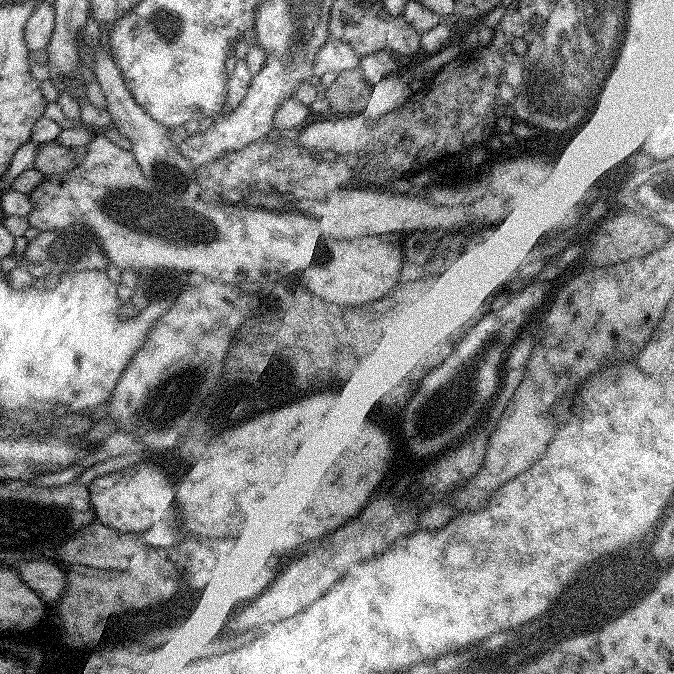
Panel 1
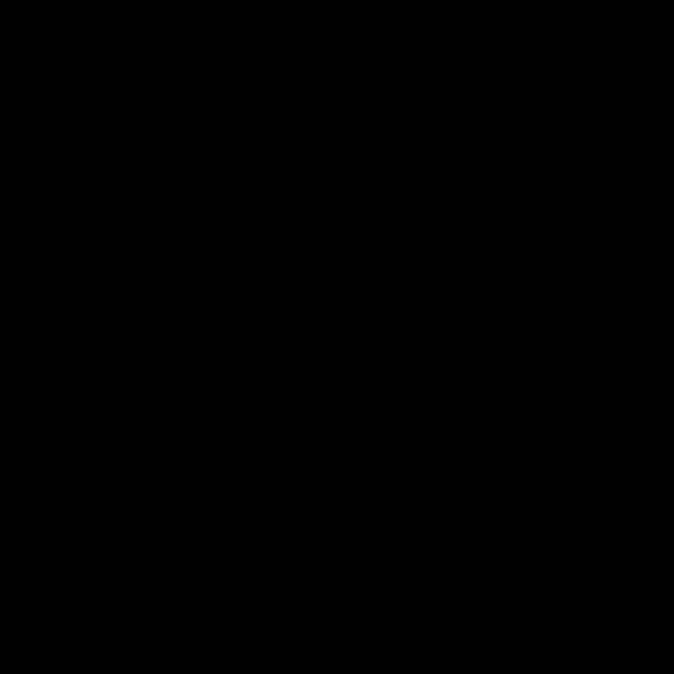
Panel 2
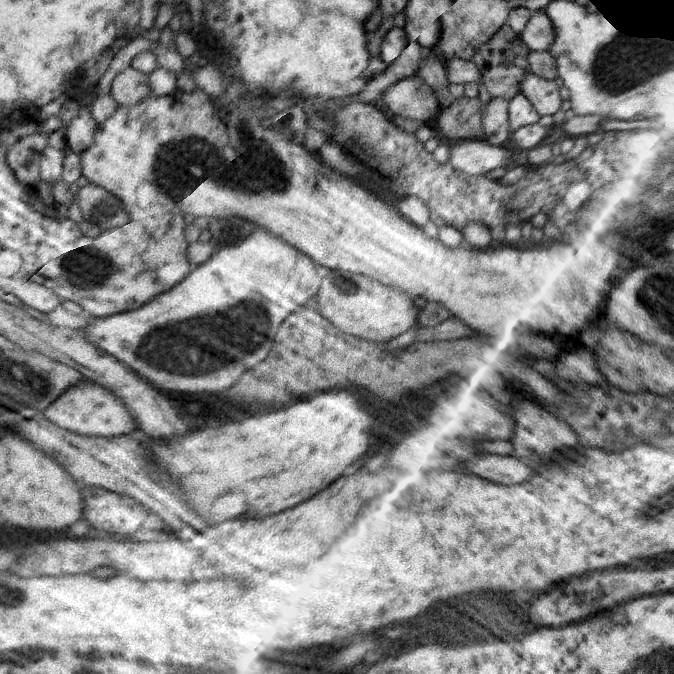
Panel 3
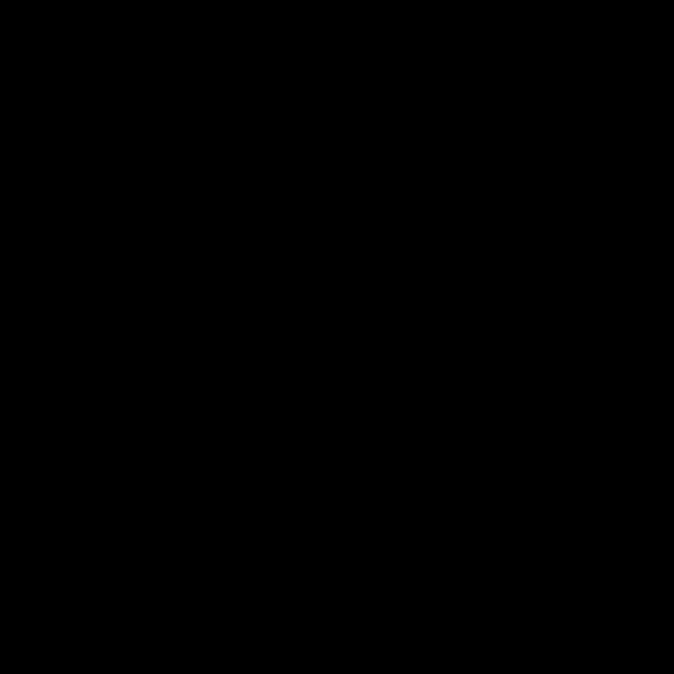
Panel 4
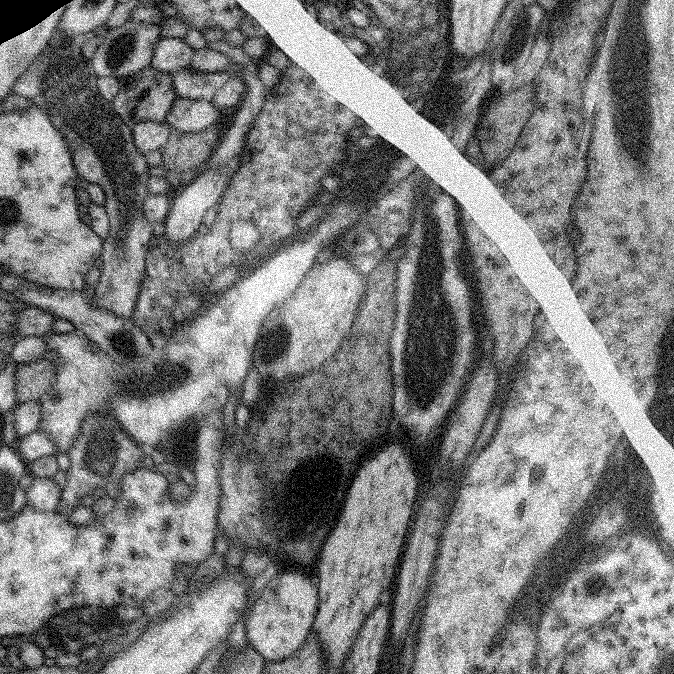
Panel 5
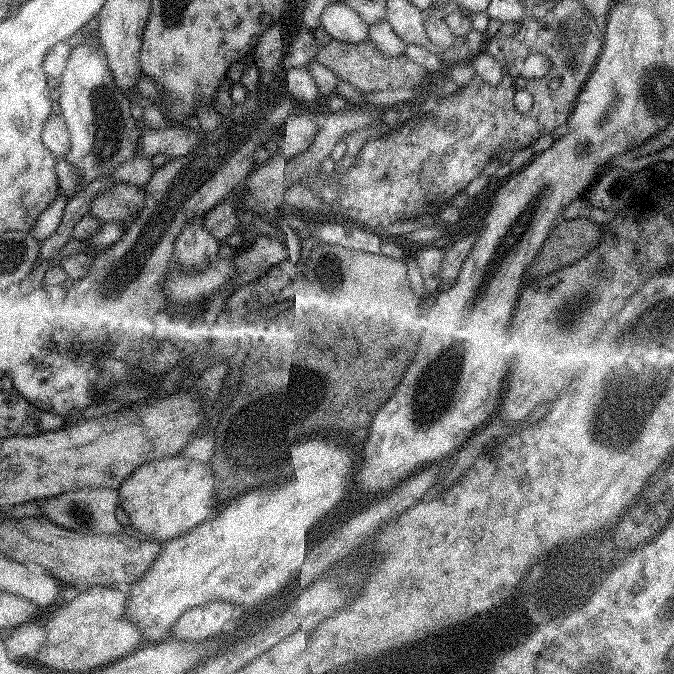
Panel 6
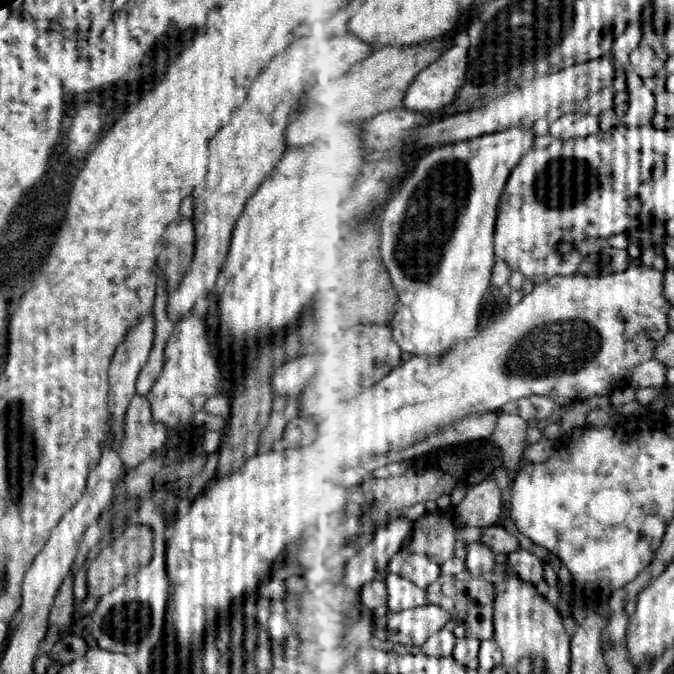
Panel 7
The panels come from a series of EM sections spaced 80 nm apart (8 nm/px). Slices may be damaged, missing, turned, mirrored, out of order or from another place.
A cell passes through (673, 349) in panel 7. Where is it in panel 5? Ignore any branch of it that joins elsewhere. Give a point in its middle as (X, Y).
(34, 379)

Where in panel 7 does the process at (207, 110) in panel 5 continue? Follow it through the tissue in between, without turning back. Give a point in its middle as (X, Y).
(423, 570)

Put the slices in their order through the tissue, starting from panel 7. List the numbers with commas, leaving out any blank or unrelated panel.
7, 3, 1, 5, 6

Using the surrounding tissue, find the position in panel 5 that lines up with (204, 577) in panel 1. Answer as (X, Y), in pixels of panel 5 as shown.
(367, 662)

